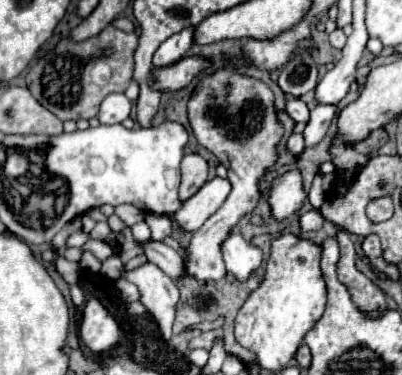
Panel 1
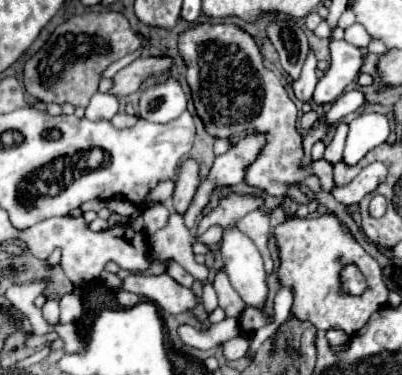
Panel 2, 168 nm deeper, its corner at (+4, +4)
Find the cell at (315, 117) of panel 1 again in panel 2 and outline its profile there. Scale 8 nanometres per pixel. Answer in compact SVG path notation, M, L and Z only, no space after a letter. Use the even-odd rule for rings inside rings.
M330 38L330 54L332 54L330 68L320 78L314 92L314 102L318 106L332 104L338 96L342 96L348 84L356 80L364 60L360 48L348 44L346 40L336 40L336 38Z

